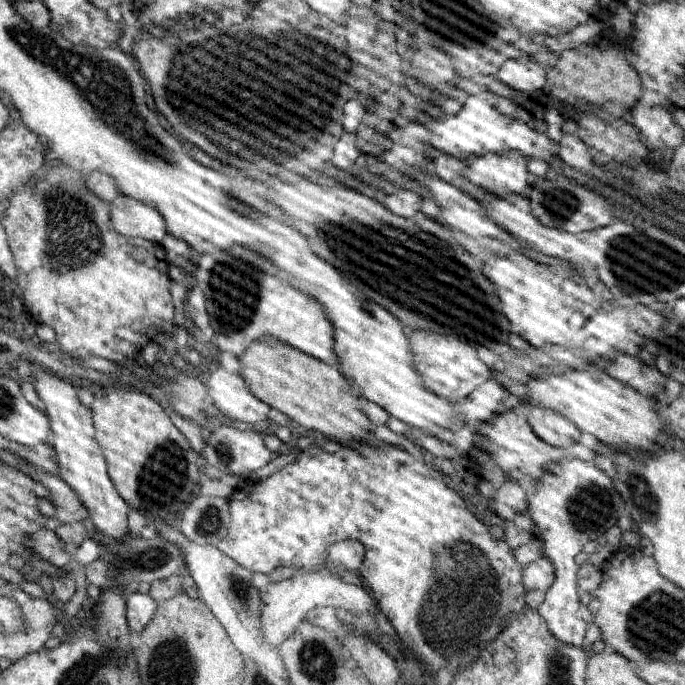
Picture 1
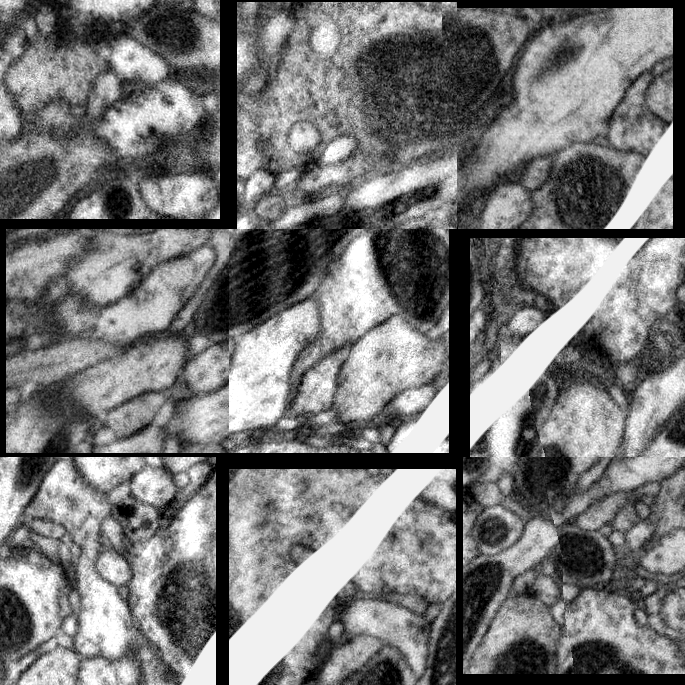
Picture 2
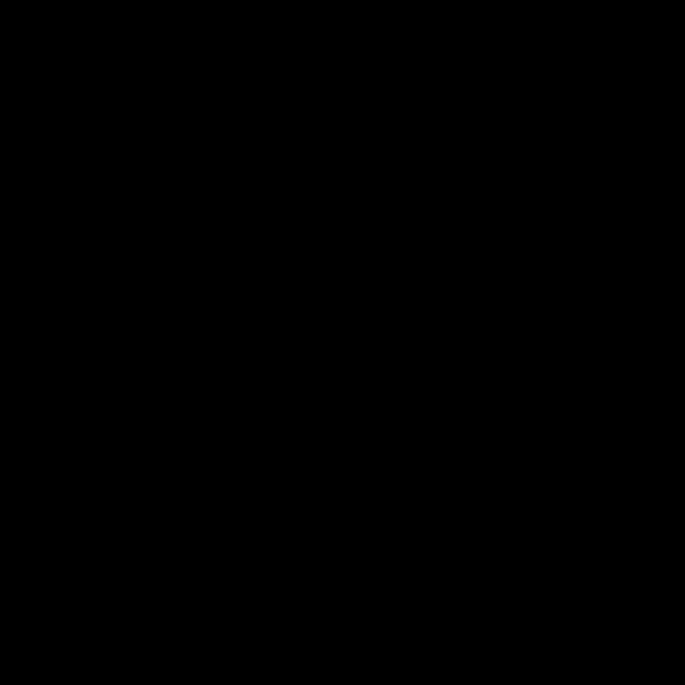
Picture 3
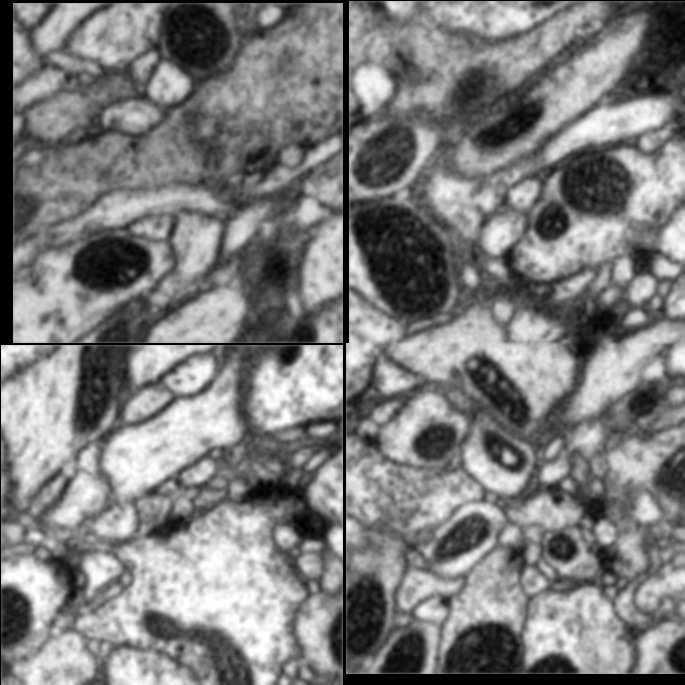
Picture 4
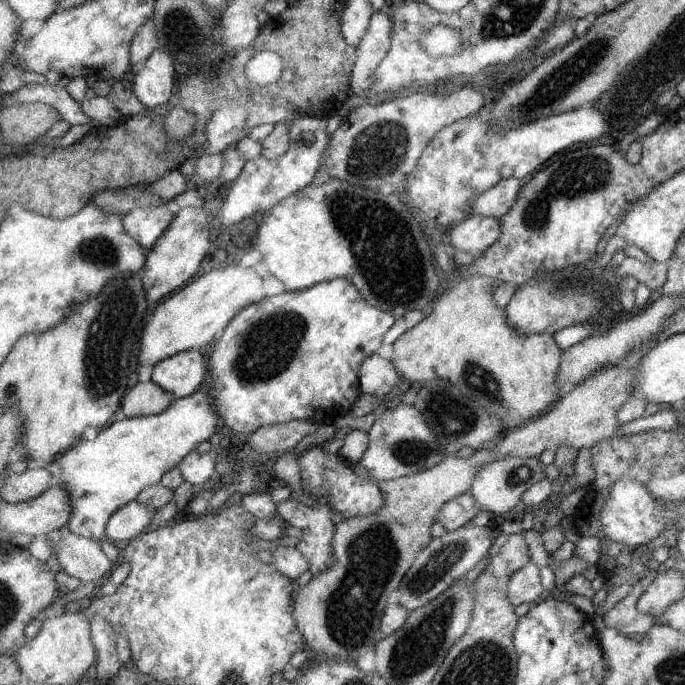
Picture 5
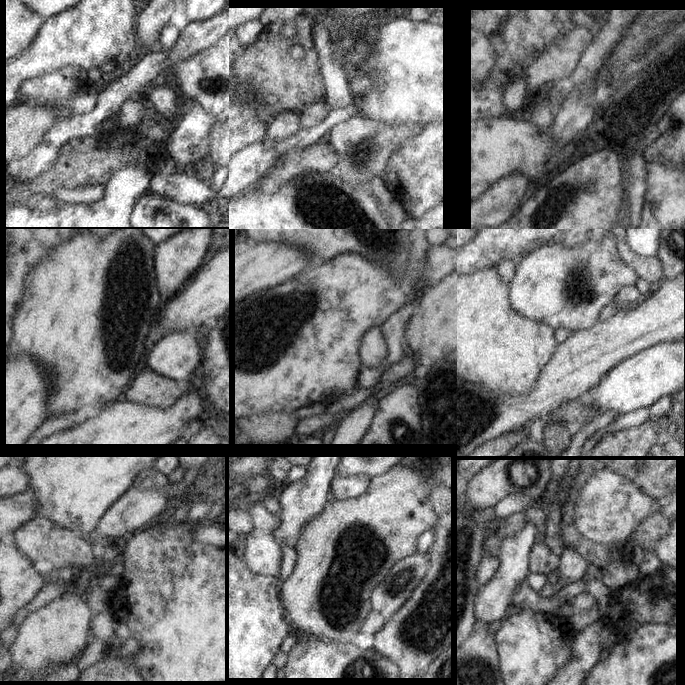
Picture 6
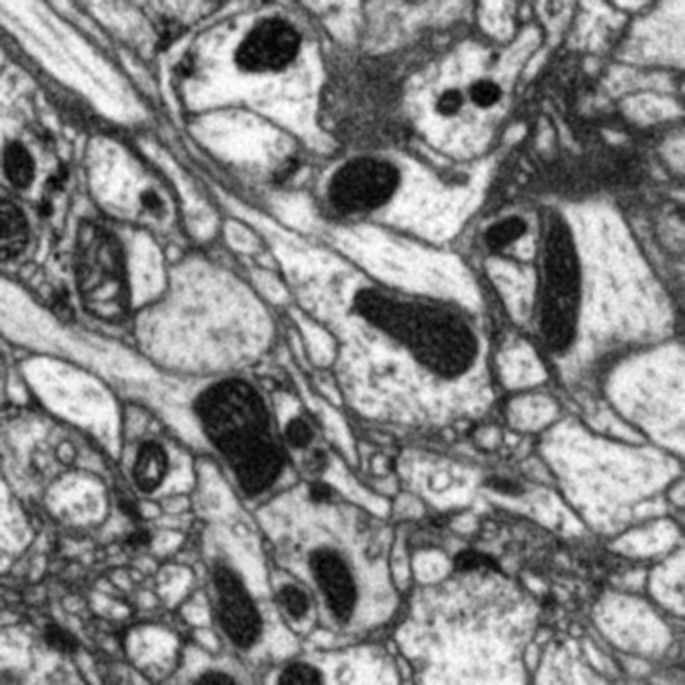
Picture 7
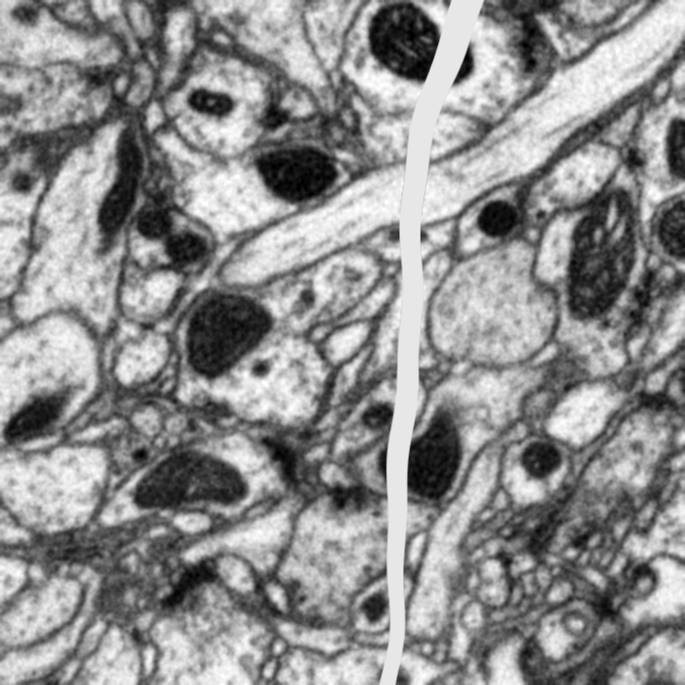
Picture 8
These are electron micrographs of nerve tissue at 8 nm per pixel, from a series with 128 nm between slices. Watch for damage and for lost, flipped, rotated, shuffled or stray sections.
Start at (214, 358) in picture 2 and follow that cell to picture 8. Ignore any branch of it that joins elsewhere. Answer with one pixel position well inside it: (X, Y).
(141, 361)

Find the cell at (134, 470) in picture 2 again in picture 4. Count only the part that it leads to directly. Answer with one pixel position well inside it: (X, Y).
(87, 495)

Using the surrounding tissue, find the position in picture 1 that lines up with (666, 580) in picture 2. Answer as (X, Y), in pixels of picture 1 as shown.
(36, 589)

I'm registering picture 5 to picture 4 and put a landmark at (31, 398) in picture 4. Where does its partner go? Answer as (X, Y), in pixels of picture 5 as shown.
(31, 396)

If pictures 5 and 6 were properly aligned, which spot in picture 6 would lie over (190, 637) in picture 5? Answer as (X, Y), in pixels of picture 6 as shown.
(186, 633)

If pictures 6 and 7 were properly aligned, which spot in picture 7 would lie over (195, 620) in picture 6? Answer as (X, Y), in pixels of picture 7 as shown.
(485, 624)

